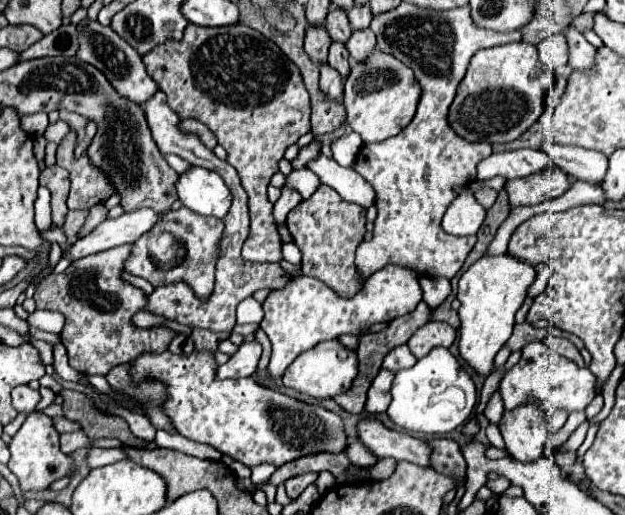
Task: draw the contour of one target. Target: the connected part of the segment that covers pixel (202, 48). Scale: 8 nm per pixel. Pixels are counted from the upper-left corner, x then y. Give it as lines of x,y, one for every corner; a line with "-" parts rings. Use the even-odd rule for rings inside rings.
188,24
182,40
166,40
164,44
158,44
142,56
142,62
158,88
168,96
168,106
182,120
194,118
206,124
216,134
220,146
228,152
226,162
238,170
250,208
250,234
242,246
242,258
250,262
278,262
282,258
282,240
272,218
272,202
266,196
266,188
272,174
278,170
278,160
284,156
284,150
290,144
296,144
302,134
310,132
310,98
302,86
300,70
278,50
272,40
244,24
216,28

